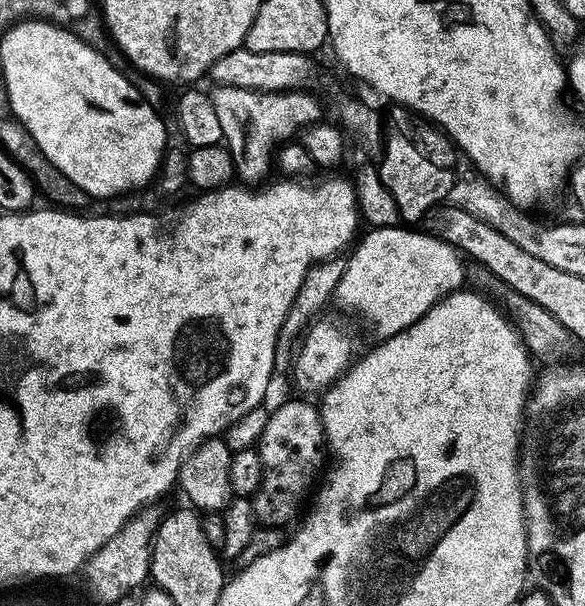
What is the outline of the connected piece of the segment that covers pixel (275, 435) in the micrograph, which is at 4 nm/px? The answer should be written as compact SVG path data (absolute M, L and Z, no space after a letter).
M301 401L305 402L289 402L286 406L279 407L270 416L269 423L261 434L259 453L266 469L265 481L252 503L256 517L260 521L262 518L269 526L281 526L284 522L291 521L297 513L300 515L305 497L314 493L327 470L327 443L322 411L307 403L310 401Z

